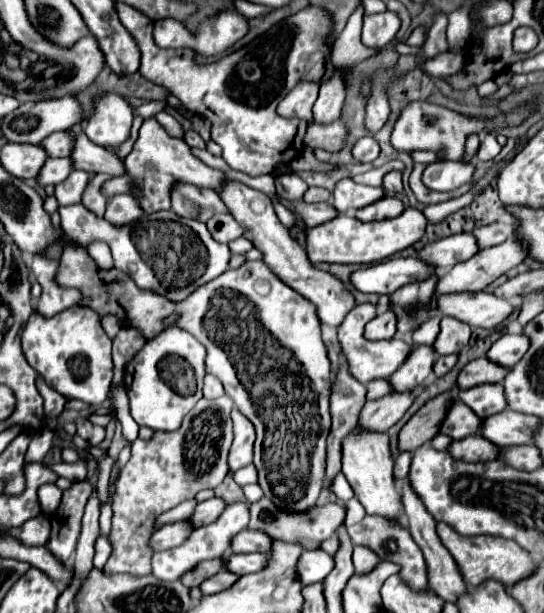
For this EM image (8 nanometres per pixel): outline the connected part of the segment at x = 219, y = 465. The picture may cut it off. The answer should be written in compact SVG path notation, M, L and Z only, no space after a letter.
M228 396L206 400L202 398L174 432L154 432L152 440L134 440L132 458L120 472L114 494L112 518L112 556L104 572L148 574L152 546L150 538L156 532L156 518L184 500L196 496L204 488L216 488L228 474L228 450L232 446L232 400Z

